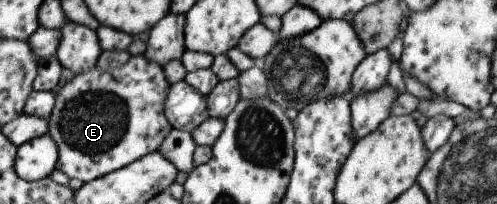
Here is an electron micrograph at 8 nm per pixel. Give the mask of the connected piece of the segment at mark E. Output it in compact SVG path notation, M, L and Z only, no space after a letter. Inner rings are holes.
M131 55L125 64L115 67L113 71L95 66L91 70L74 75L71 81L54 94L54 107L47 120L46 133L58 148L55 169L64 172L69 179L77 178L86 183L157 151L172 129L163 112L163 101L169 87L163 69L143 55Z

